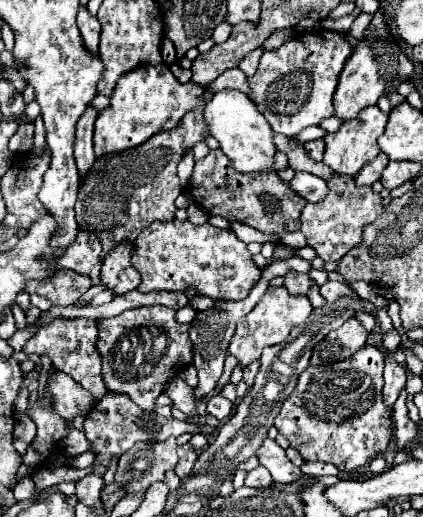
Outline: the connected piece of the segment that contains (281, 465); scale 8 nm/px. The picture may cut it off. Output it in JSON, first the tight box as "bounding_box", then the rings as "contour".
{"bounding_box":[256,436,302,484],"contour":[[[268,436],[264,438],[262,446],[256,450],[256,456],[260,460],[260,464],[264,468],[268,468],[268,472],[272,474],[272,480],[278,482],[278,484],[288,484],[288,482],[296,482],[302,478],[300,468],[296,468],[288,458],[286,458],[286,452],[274,442],[270,440]]]}

